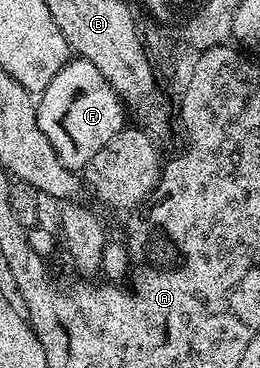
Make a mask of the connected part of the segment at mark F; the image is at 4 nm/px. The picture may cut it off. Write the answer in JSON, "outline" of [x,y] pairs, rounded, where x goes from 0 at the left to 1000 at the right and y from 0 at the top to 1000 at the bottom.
{"outline":[[[273,158],[185,220],[185,242],[142,261],[146,337],[169,372],[215,405],[215,427],[269,465],[312,467],[462,361],[477,342],[477,283],[454,255],[415,231],[400,198],[335,160]]]}

